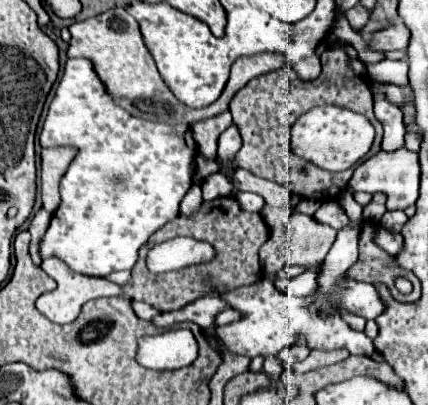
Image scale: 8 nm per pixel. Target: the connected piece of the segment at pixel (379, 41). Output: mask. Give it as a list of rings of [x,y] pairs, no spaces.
[[[396,22],[384,30],[378,30],[374,34],[374,38],[368,42],[368,46],[372,50],[378,50],[378,52],[386,52],[386,50],[406,50],[408,48],[408,40],[410,40],[410,34],[408,34],[408,28],[406,24],[402,22]]]

